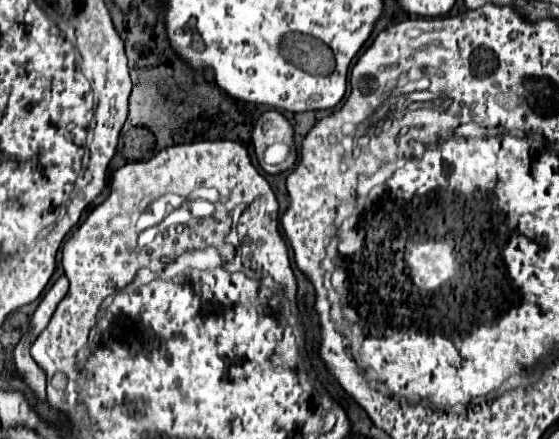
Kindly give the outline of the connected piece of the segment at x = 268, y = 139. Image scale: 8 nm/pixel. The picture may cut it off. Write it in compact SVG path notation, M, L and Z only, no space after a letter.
M267 110L263 112L255 124L253 124L253 130L251 130L251 142L255 146L255 156L261 164L261 168L269 174L277 174L281 170L287 170L289 166L293 166L293 156L291 156L291 162L289 164L279 164L279 166L267 166L263 162L263 152L267 146L275 144L275 142L283 142L287 146L293 148L293 128L291 124L283 118L283 114L279 114L277 110Z

